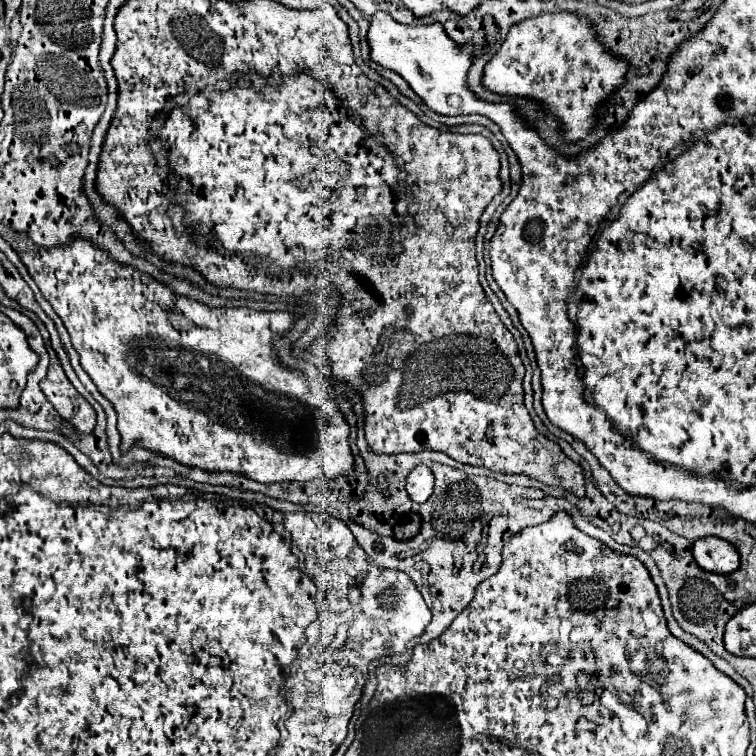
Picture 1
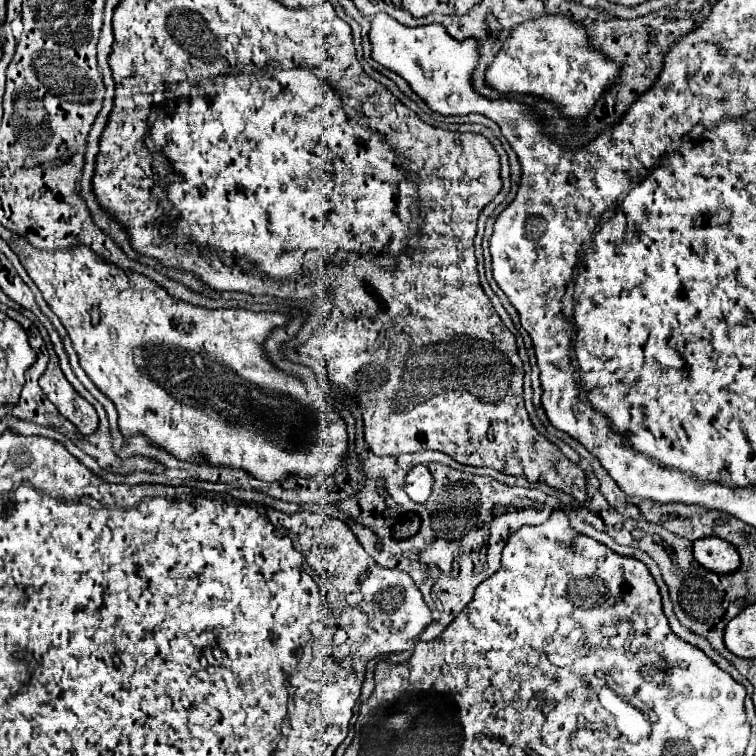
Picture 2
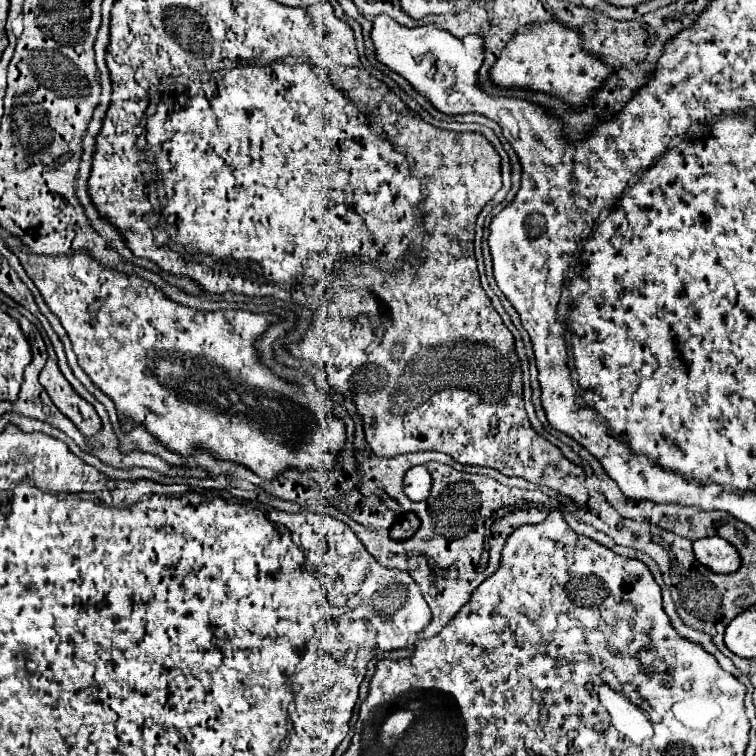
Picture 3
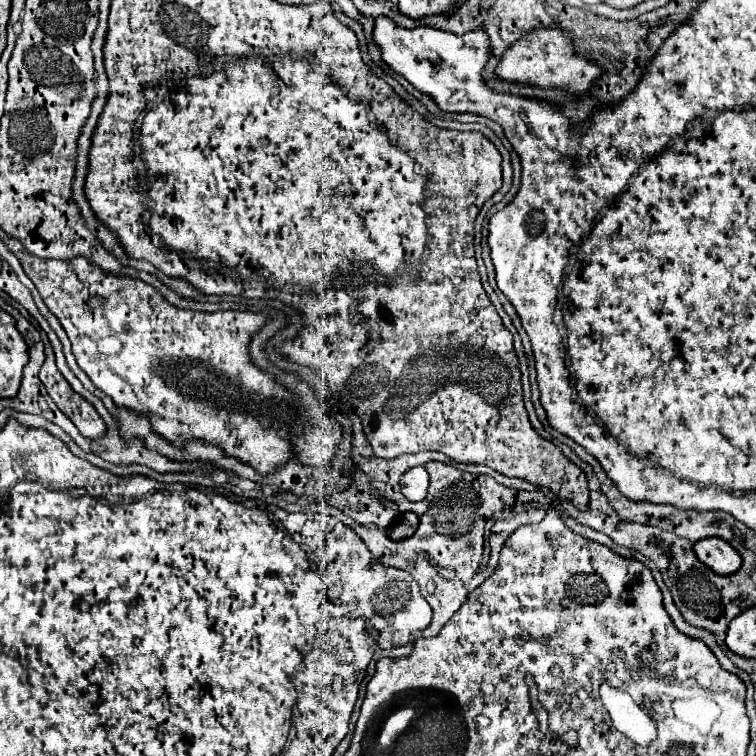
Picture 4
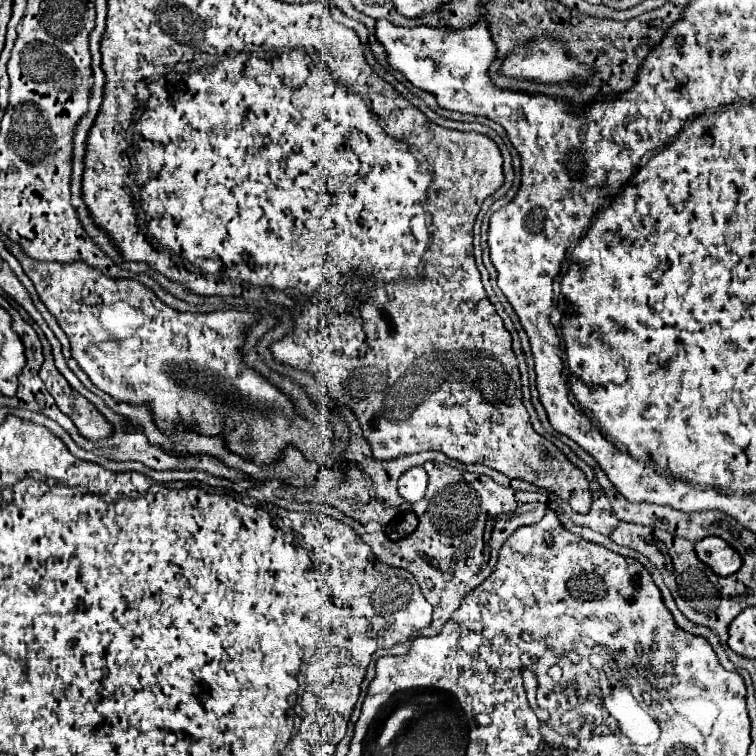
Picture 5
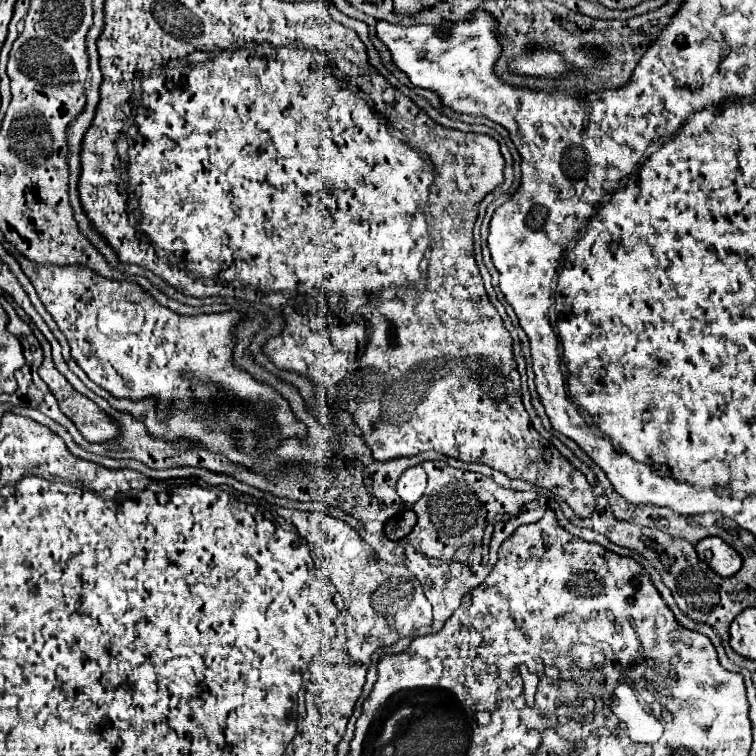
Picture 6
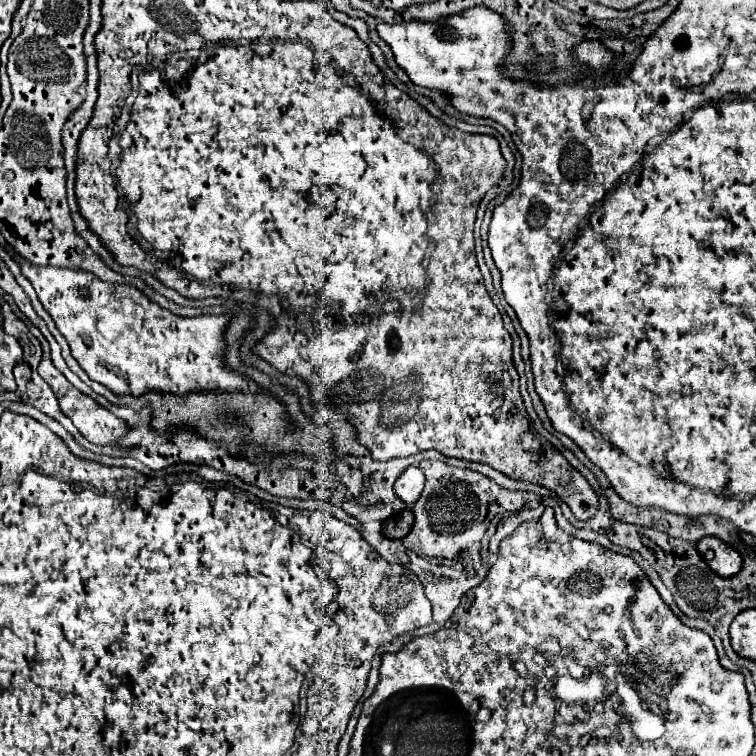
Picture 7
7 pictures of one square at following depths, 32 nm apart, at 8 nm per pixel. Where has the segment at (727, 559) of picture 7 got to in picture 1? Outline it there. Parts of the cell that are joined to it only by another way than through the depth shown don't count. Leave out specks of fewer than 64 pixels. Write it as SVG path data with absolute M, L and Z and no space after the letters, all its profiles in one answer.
M698 538L692 548L694 560L702 570L716 572L716 574L730 574L740 566L738 550L722 538Z

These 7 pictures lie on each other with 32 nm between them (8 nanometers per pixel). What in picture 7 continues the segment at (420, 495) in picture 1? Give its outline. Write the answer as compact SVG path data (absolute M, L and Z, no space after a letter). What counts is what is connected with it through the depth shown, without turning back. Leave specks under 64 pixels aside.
M410 466L400 474L400 478L394 484L394 490L400 500L404 500L408 506L412 506L420 498L420 492L424 488L424 480L426 480L426 476L424 476L422 468Z

